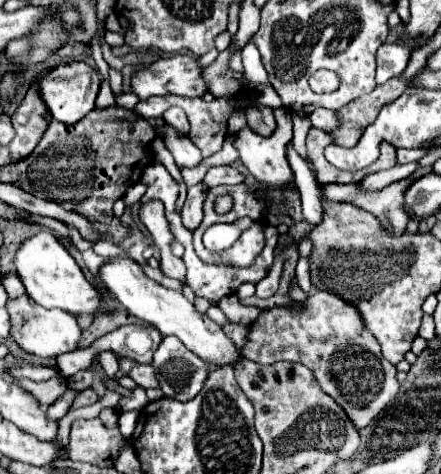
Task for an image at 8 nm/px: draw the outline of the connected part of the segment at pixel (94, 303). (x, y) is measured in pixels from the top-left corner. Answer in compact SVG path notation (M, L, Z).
M40 231L28 237L16 251L16 275L26 287L26 293L42 307L58 307L68 313L90 313L98 315L100 293L88 279L82 269L74 261L74 257L66 251L66 247L54 237L52 231Z

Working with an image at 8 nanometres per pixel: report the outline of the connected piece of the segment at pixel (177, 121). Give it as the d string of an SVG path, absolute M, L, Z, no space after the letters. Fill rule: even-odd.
M170 107L162 117L164 117L166 123L174 125L182 133L188 133L188 119L186 119L186 113L180 107Z

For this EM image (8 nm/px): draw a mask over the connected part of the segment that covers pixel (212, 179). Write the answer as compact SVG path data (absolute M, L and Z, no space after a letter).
M215 166L207 171L203 183L211 188L219 185L240 184L244 179L243 174L231 166Z

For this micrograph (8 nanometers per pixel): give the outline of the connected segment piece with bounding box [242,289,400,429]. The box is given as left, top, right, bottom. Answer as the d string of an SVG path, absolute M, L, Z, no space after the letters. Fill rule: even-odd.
M320 289L312 291L306 301L262 311L250 325L242 355L262 365L278 361L306 365L322 391L346 411L356 429L366 427L398 395L400 387L396 367L382 357L376 339L362 325L354 305Z

